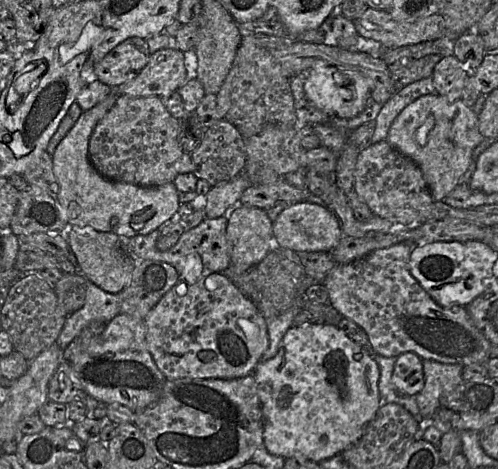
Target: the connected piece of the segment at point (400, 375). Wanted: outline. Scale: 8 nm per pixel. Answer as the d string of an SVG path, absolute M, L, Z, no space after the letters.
M413 352L400 354L393 367L392 382L396 388L416 396L424 387L423 359Z

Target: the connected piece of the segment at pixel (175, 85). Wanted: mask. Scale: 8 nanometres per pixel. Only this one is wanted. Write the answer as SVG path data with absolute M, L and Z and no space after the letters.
M172 46L151 52L145 67L135 78L120 87L112 89L118 89L121 96L159 97L166 92L178 90L186 80L187 72L183 53L180 49Z

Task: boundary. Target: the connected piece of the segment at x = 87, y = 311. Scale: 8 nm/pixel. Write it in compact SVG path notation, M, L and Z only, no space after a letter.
M84 278L86 296L83 306L68 315L56 344L64 350L80 333L95 322L109 322L121 312L117 293L109 293Z

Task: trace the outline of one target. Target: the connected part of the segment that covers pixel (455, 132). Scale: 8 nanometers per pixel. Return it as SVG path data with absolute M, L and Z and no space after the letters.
M428 94L410 103L392 123L385 139L422 170L435 203L443 203L462 184L474 152L482 145L479 113L460 97Z

